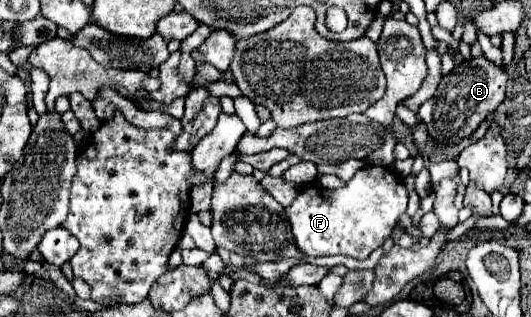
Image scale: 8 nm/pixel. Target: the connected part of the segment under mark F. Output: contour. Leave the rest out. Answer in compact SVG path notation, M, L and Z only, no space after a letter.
M368 165L358 169L356 175L338 189L308 187L300 189L298 197L286 207L290 217L292 233L298 249L304 249L306 255L348 255L354 259L366 259L374 249L392 235L392 229L406 213L408 191L402 177L382 165Z

